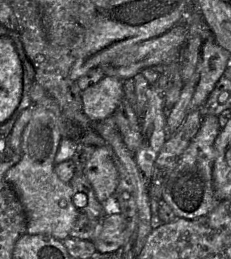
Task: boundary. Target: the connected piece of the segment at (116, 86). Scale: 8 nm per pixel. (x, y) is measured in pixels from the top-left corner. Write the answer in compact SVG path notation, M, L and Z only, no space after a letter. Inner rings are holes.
M104 76L99 82L81 92L82 111L91 121L113 116L124 98L123 80Z

